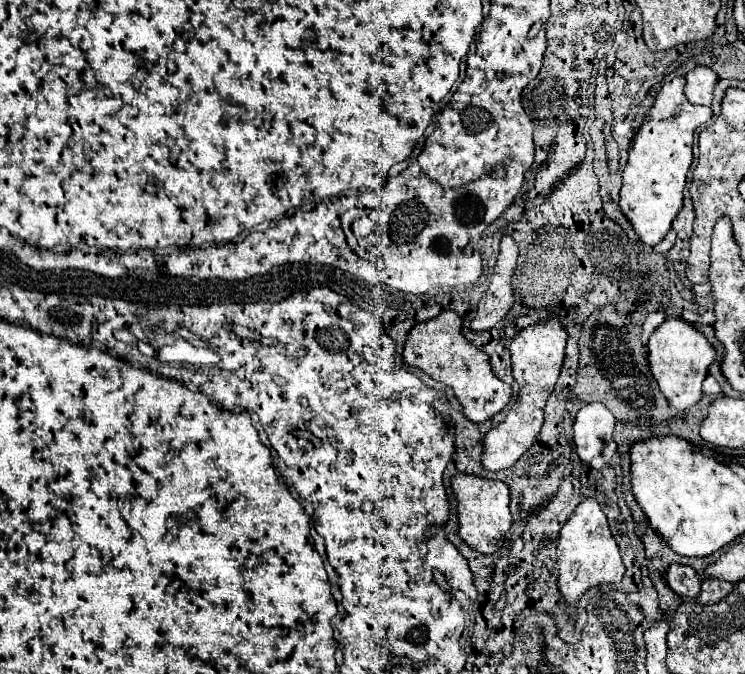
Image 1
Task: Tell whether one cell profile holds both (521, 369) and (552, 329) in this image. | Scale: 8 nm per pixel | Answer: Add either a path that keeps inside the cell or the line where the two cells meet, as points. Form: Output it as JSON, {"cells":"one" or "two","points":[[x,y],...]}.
{"cells":"one","points":[[532,345]]}

